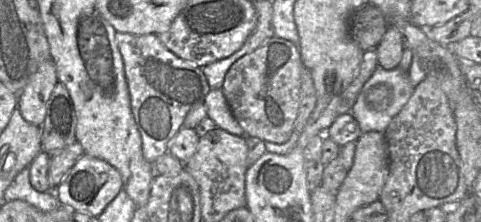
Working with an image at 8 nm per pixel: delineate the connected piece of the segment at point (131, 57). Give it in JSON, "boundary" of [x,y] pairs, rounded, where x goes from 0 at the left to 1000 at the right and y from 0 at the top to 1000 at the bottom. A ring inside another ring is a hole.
{"boundary":[[[243,144],[241,189],[258,279],[272,495],[293,608],[297,703],[304,725],[320,739],[333,703],[349,689],[349,644],[380,572],[389,514],[426,468],[428,432],[439,401],[418,302],[364,248],[322,153],[279,158]]]}

